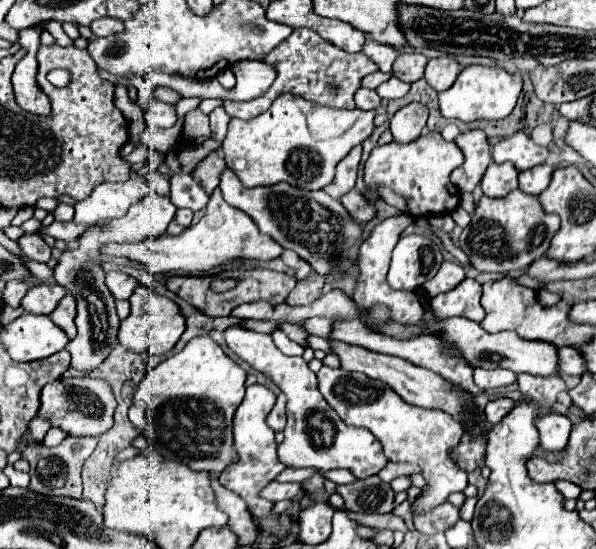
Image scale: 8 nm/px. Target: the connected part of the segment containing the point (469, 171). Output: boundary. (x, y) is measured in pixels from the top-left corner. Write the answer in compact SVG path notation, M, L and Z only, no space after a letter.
M474 129L468 133L460 133L456 137L456 145L462 149L466 161L452 171L450 179L460 191L474 191L492 161L488 137L484 131Z

